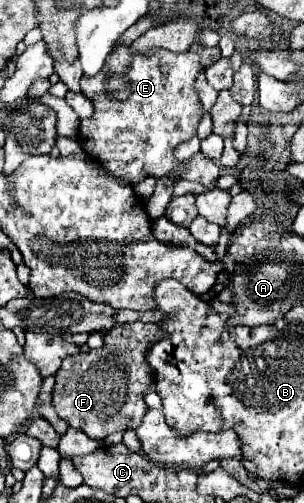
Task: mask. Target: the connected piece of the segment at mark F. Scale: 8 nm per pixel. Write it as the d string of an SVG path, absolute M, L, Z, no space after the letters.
M118 324L104 336L102 348L68 356L56 372L52 392L52 402L58 416L68 426L82 430L88 438L100 442L112 432L138 428L148 410L144 404L144 394L154 382L152 370L144 356L160 334L162 332L156 324Z

